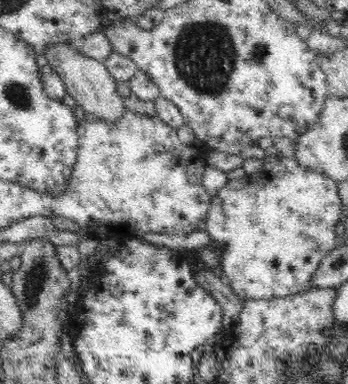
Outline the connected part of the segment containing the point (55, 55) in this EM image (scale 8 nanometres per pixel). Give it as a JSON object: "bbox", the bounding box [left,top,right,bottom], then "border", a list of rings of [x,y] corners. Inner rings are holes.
{"bbox":[46,43,124,122],"border":[[[67,43],[50,44],[46,48],[48,65],[50,65],[66,85],[66,92],[77,102],[76,111],[81,115],[91,116],[95,120],[107,120],[116,122],[124,116],[124,97],[117,91],[117,80],[106,68],[104,63],[89,56],[80,54],[75,48],[67,46]]]}

